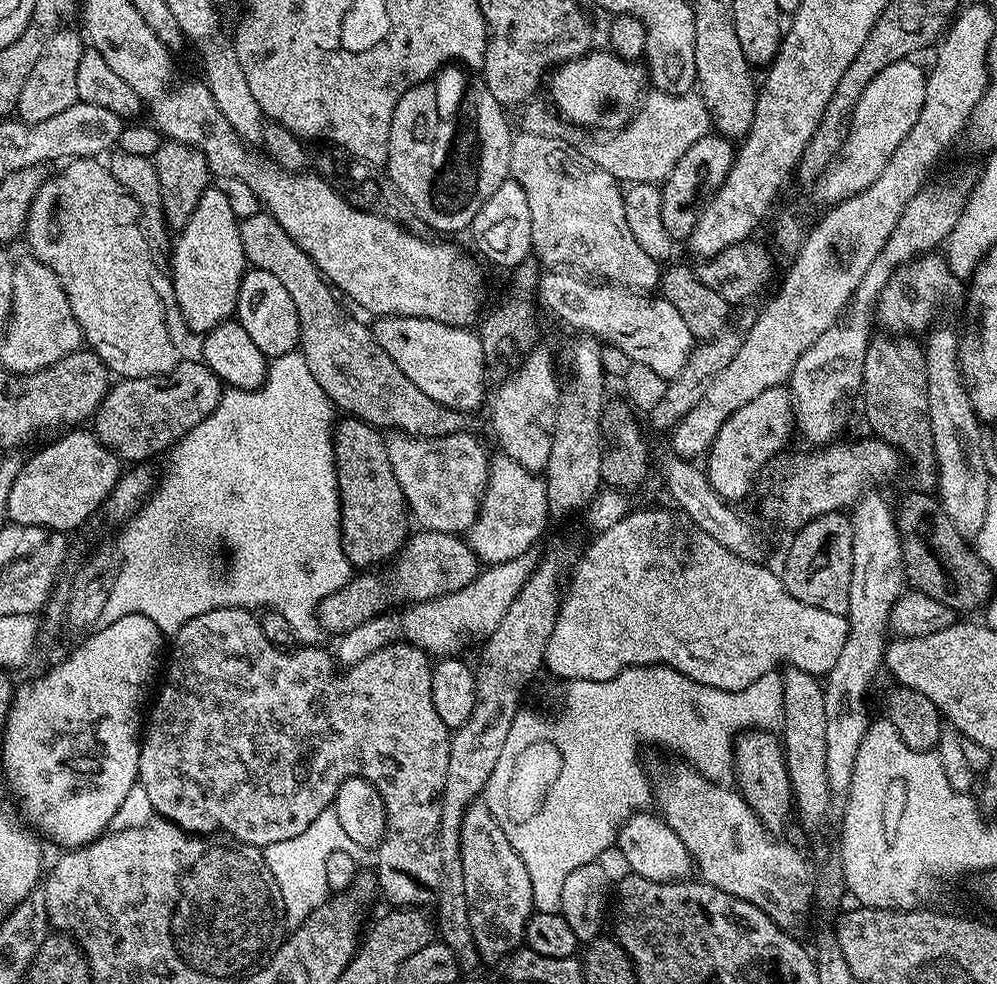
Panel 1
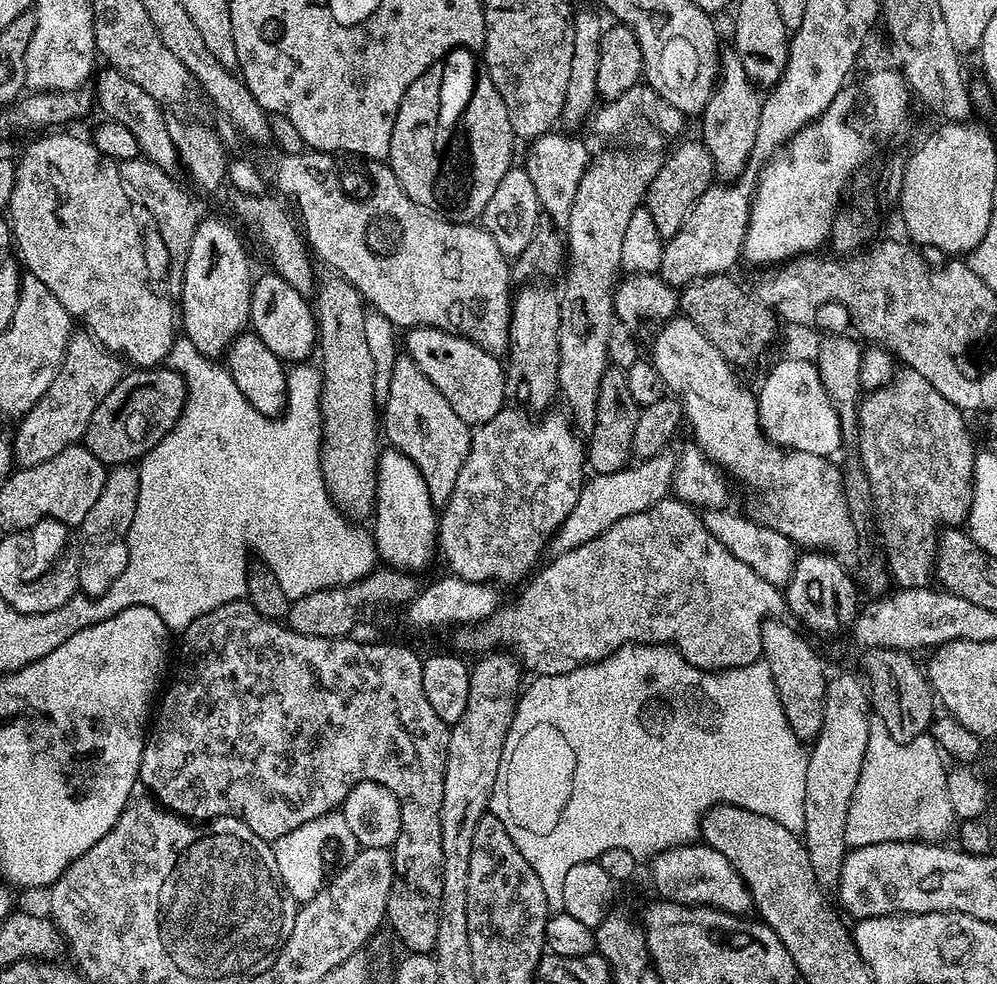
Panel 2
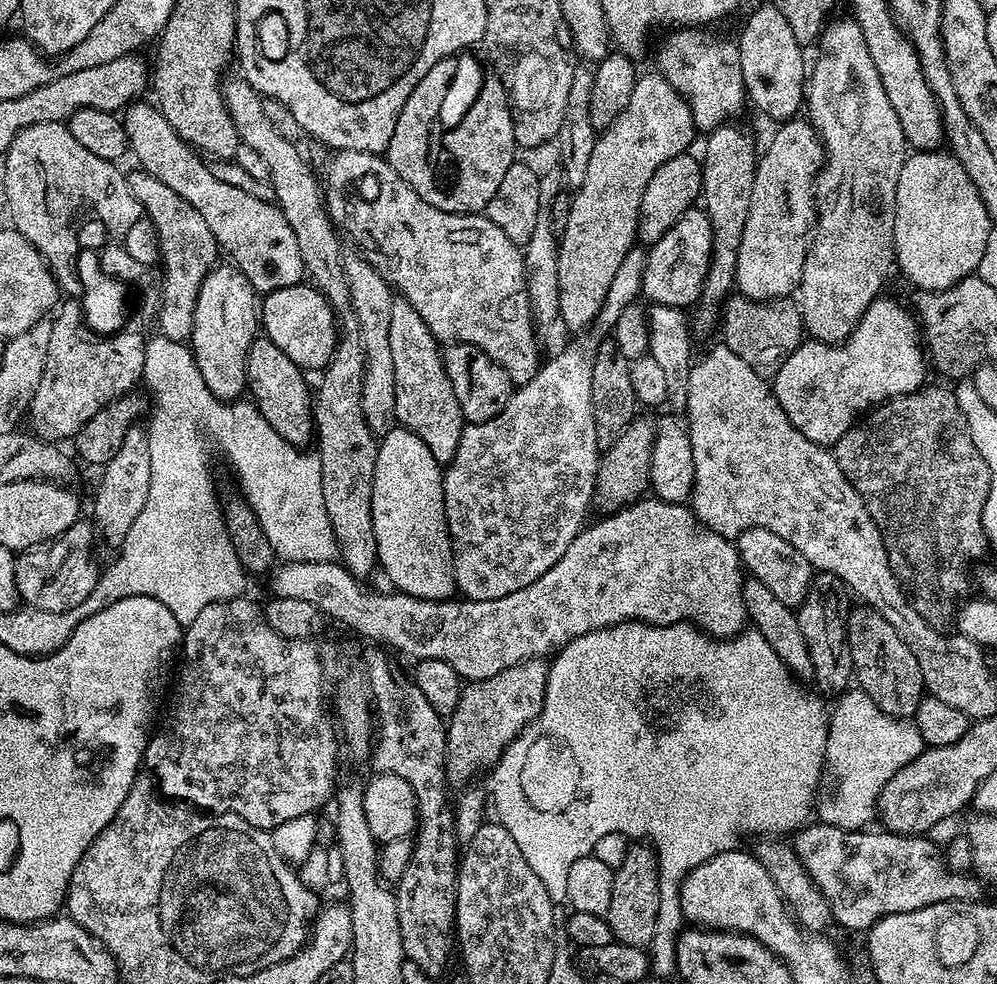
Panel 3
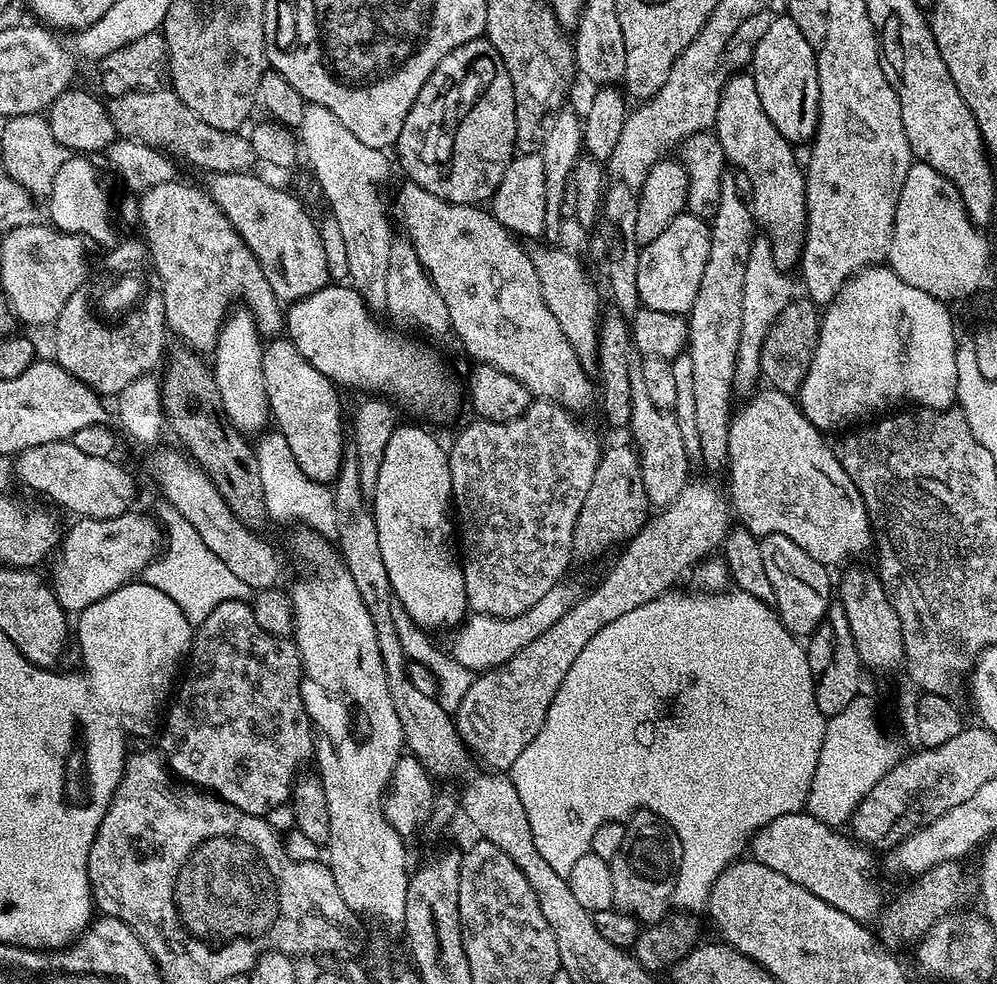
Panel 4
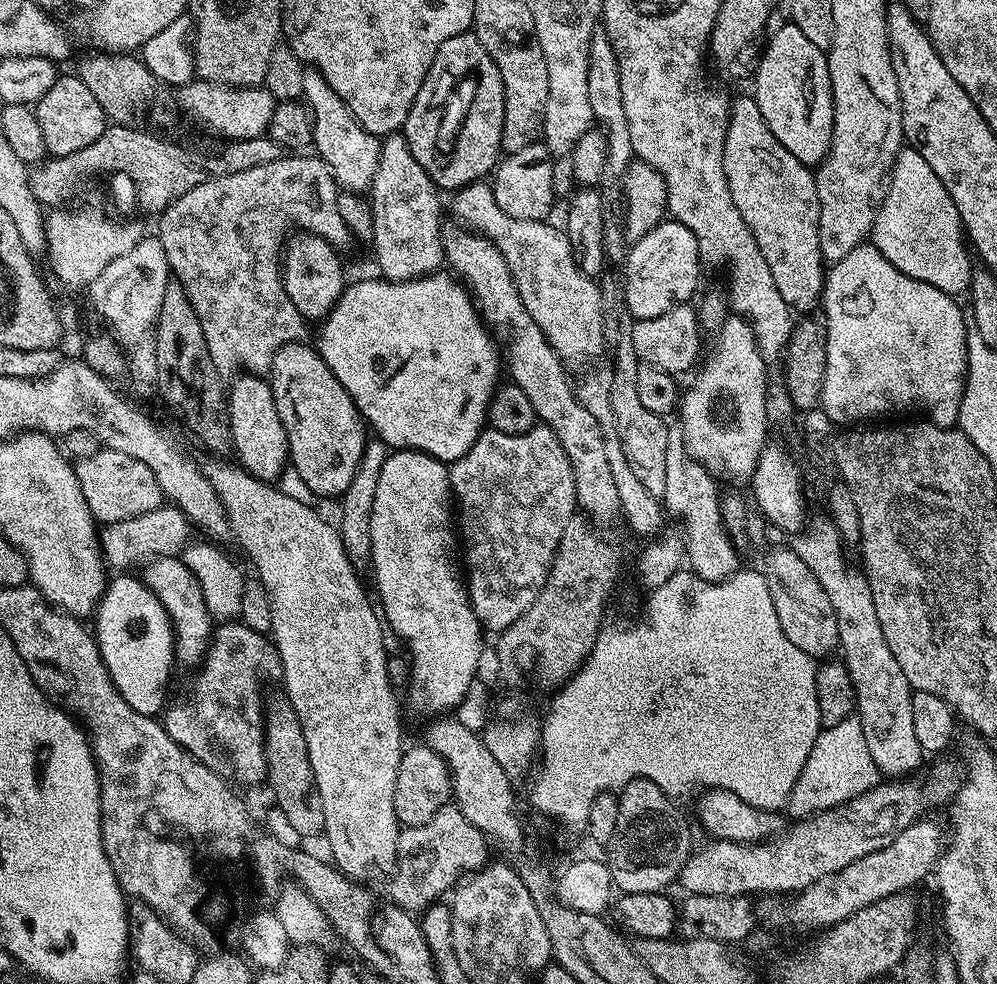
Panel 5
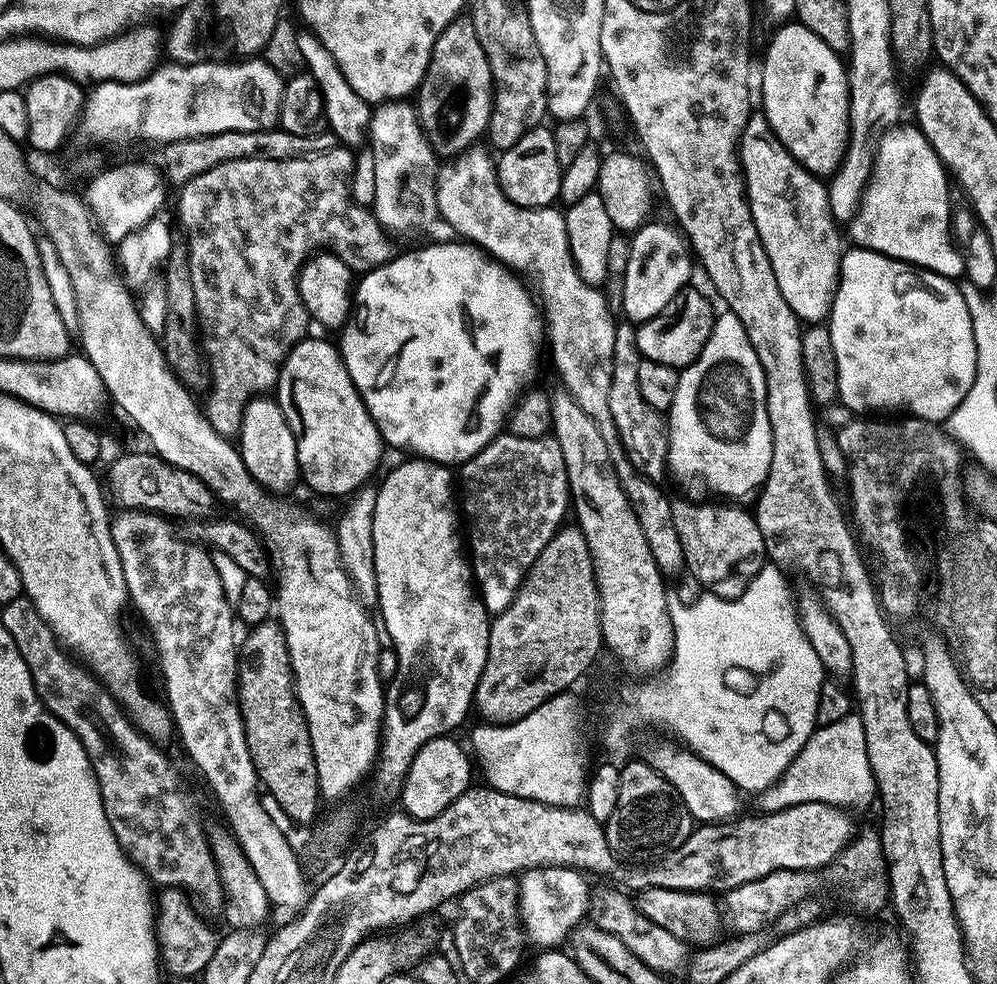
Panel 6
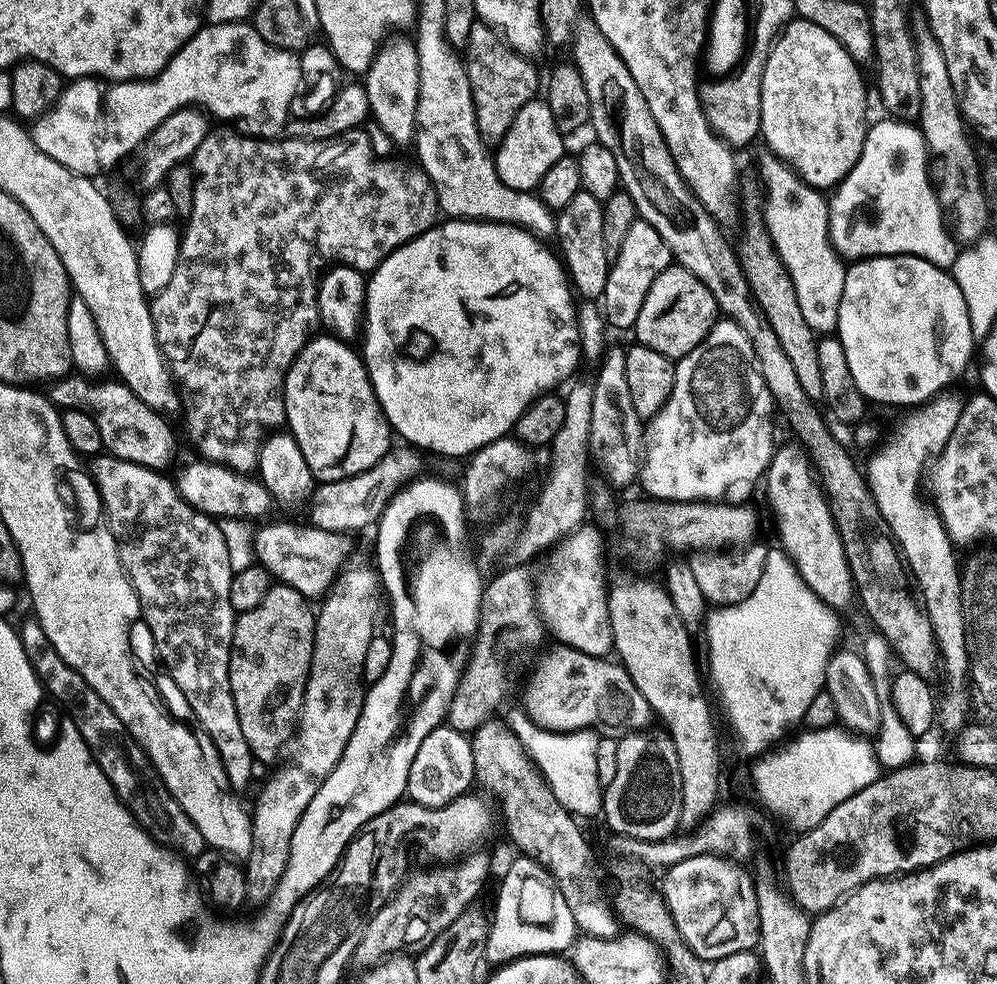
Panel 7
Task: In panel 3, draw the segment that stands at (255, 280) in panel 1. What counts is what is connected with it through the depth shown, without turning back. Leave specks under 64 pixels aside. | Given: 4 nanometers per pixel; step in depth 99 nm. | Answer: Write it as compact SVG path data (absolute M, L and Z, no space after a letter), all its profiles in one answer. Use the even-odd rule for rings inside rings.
M311 283L282 286L282 290L267 293L259 305L258 320L263 335L302 370L323 370L334 354L338 339L336 313L326 297Z

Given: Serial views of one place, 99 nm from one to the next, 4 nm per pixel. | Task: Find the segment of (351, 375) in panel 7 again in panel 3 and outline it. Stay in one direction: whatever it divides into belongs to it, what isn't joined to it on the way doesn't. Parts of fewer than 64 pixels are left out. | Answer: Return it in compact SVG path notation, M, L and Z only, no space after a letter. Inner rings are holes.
M263 334L257 335L256 341L248 351L248 382L246 388L250 393L251 403L256 405L257 410L262 414L262 418L266 418L266 422L270 422L270 426L286 442L297 446L304 446L304 443L307 440L309 443L314 436L314 400L310 395L310 388L308 392L308 384L304 381L304 376L305 373L302 369L294 362L290 362L290 358L286 358L286 354L282 354L282 350L278 350L278 346L274 346L274 342L270 342L268 337Z

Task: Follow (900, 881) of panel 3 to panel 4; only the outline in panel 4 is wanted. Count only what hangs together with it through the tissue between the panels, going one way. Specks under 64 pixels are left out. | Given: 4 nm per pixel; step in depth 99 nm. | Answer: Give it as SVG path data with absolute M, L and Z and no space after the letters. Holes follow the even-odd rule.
M807 810L782 814L782 818L774 818L774 822L762 826L753 834L750 856L762 866L770 866L770 870L778 870L778 874L786 874L790 882L798 882L798 886L810 890L810 894L822 898L822 902L842 910L842 914L850 914L850 918L861 922L875 921L885 907L886 900L880 897L880 892L872 881L873 853L851 835L843 836L840 832L843 831L837 830L833 825L818 822L818 818L811 816Z

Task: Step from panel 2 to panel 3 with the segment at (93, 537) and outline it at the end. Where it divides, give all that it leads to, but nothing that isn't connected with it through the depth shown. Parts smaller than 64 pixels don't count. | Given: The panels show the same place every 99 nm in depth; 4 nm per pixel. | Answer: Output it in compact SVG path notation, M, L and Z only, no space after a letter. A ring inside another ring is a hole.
M135 424L128 428L117 453L101 469L102 476L96 488L92 508L95 518L93 521L99 530L101 541L103 538L112 550L118 550L124 544L130 526L134 524L143 503L146 502L150 488L150 462L153 458L147 431L141 425Z

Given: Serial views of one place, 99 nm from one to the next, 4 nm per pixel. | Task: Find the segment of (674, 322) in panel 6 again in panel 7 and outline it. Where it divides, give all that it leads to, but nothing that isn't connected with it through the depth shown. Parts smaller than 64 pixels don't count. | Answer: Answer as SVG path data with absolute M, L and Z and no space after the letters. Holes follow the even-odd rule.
M670 266L654 278L646 294L646 302L642 302L642 310L638 310L634 332L640 335L637 337L642 346L650 346L650 350L658 350L658 354L666 354L675 362L704 341L717 319L714 294L710 294L710 290L706 290L690 270Z

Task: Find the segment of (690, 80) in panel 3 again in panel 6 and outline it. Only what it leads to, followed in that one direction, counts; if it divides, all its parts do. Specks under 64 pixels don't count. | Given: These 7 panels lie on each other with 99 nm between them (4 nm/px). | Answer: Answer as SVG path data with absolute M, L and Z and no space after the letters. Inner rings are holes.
M760 110L753 111L752 115L748 117L746 126L740 135L738 155L740 157L740 170L744 173L744 186L748 193L750 214L754 218L754 226L758 230L758 238L766 250L766 258L770 258L770 266L774 270L774 278L778 278L778 290L782 290L782 298L786 298L786 306L790 306L790 310L794 310L794 314L805 325L811 326L827 321L828 317L832 314L832 303L836 297L836 288L840 284L840 258L842 255L840 236L842 240L842 232L841 229L840 232L836 229L839 228L838 222L832 217L825 181L821 179L821 177L813 176L812 173L807 172L807 170L805 170L803 166L801 166L799 162L784 149L783 144L773 136L772 127L768 124L768 119L764 117L763 111Z

